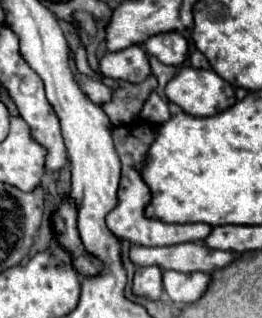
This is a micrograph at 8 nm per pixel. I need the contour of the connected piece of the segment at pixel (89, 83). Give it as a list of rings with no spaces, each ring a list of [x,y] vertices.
[[[70,56],[70,66],[72,66],[72,70],[74,70],[74,74],[76,74],[76,80],[80,82],[84,94],[86,94],[92,102],[96,102],[96,104],[104,104],[104,102],[108,102],[108,100],[112,98],[112,90],[110,90],[106,84],[96,82],[96,80],[90,80],[90,78],[84,76],[84,74],[78,74],[74,56]]]

